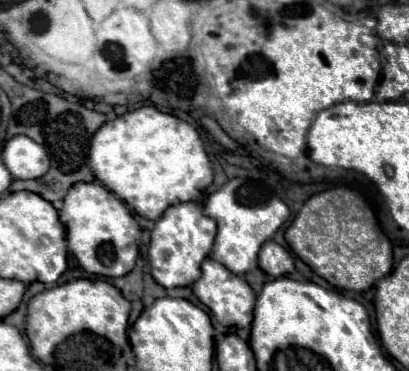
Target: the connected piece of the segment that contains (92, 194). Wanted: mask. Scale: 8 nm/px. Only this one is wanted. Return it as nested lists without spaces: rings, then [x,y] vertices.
[[[75,183],[63,199],[59,219],[67,229],[68,252],[77,257],[79,265],[87,273],[121,277],[135,267],[135,237],[139,235],[139,225],[127,205],[111,191],[107,191],[101,183]]]

